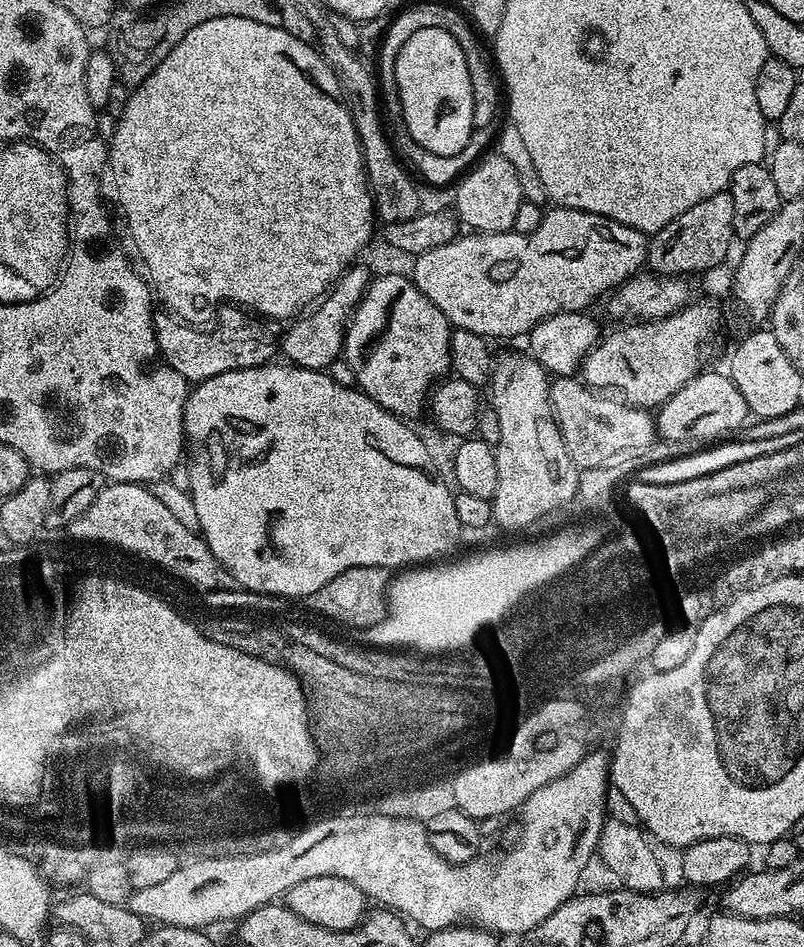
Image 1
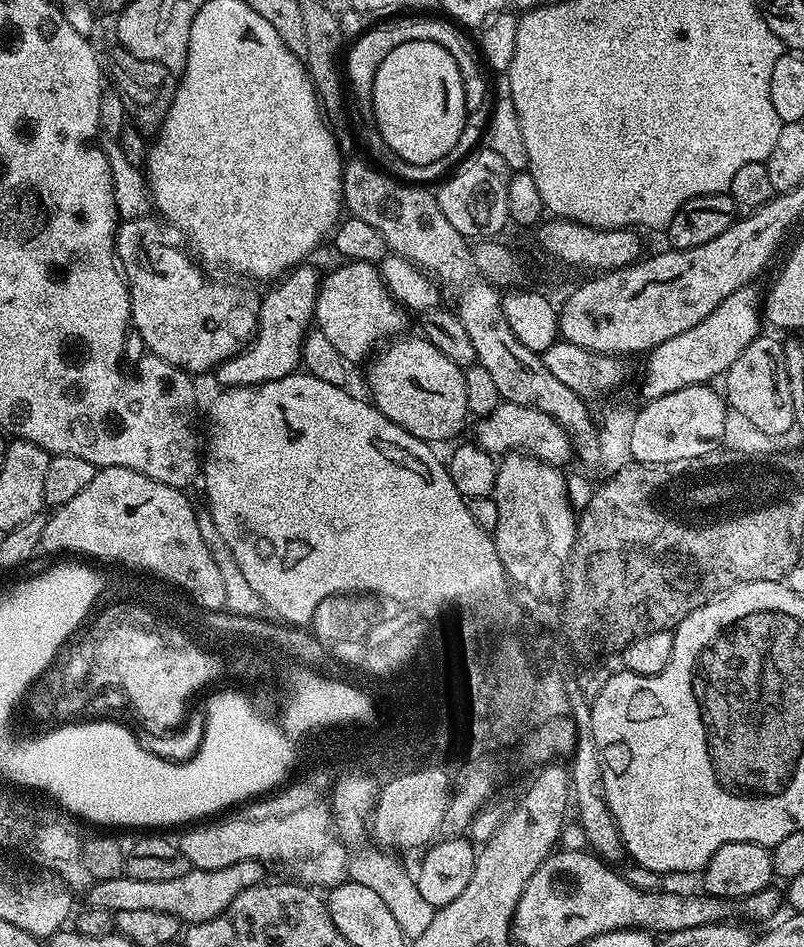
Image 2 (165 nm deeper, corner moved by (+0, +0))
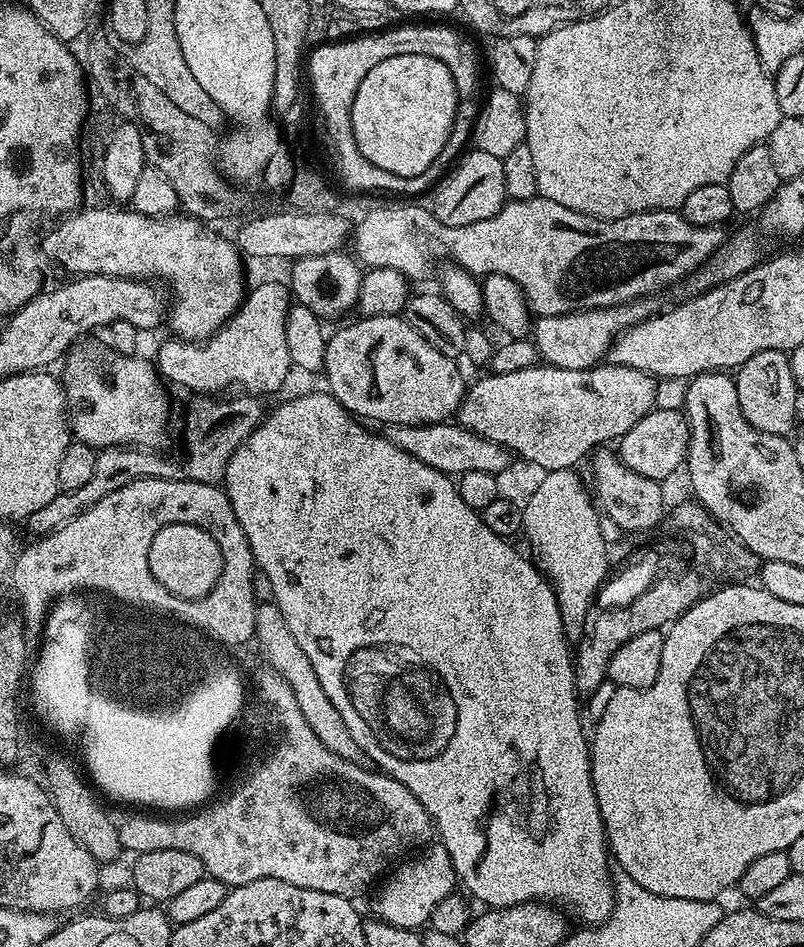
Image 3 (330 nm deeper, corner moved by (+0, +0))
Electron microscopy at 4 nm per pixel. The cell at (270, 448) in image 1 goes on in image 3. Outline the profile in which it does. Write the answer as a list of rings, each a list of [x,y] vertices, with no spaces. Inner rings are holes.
[[[308,392],[305,396],[296,396],[278,405],[273,412],[271,409],[242,442],[242,446],[234,450],[226,466],[222,487],[246,534],[253,561],[259,571],[260,568],[264,571],[272,587],[271,599],[282,610],[282,618],[286,618],[290,634],[294,634],[298,646],[302,646],[306,658],[310,658],[310,666],[314,666],[318,682],[322,682],[322,690],[334,690],[334,686],[340,684],[348,699],[348,708],[352,708],[356,716],[360,716],[360,708],[368,704],[364,712],[368,712],[368,720],[372,720],[372,732],[384,732],[384,740],[400,740],[400,744],[404,744],[404,736],[408,736],[408,748],[412,748],[412,740],[416,740],[416,736],[432,736],[432,740],[436,740],[436,732],[440,732],[440,736],[448,732],[448,736],[453,737],[452,732],[462,726],[462,744],[468,746],[468,752],[461,756],[440,756],[446,747],[436,748],[436,752],[428,748],[428,764],[416,764],[408,774],[400,774],[399,777],[394,774],[392,777],[402,782],[402,786],[410,789],[418,802],[422,802],[439,839],[449,851],[459,879],[484,903],[481,905],[509,908],[515,904],[547,902],[567,910],[573,917],[576,915],[578,919],[585,920],[585,925],[603,924],[610,918],[616,901],[616,892],[612,888],[610,849],[592,785],[590,740],[586,732],[584,736],[584,724],[580,721],[581,701],[574,682],[574,660],[570,655],[568,640],[564,637],[553,585],[535,563],[532,565],[512,545],[515,543],[494,534],[494,530],[486,526],[483,515],[462,502],[460,489],[453,477],[426,466],[426,462],[420,462],[406,450],[394,446],[387,435],[380,433],[379,436],[363,426],[368,427],[347,412],[331,392]]]

